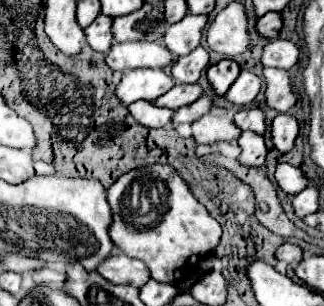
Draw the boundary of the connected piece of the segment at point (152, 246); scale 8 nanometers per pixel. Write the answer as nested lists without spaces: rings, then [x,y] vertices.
[[[141,167],[137,171],[129,171],[127,175],[121,175],[109,189],[107,189],[107,201],[113,213],[113,221],[109,225],[109,237],[111,241],[129,257],[139,259],[149,269],[149,277],[157,283],[171,283],[177,285],[181,279],[187,279],[193,275],[193,269],[197,267],[197,261],[203,259],[207,253],[211,253],[219,245],[221,237],[221,225],[203,211],[201,203],[193,199],[189,187],[185,181],[173,171],[173,167]]]

